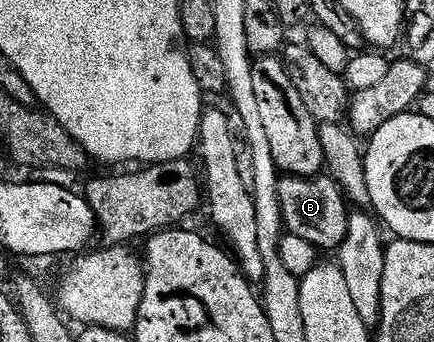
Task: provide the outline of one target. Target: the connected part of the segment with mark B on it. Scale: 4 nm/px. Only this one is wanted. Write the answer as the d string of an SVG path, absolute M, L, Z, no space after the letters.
M328 174L312 176L282 175L279 179L279 206L283 210L285 231L309 242L315 249L336 253L347 238L347 222L351 211L347 197Z

